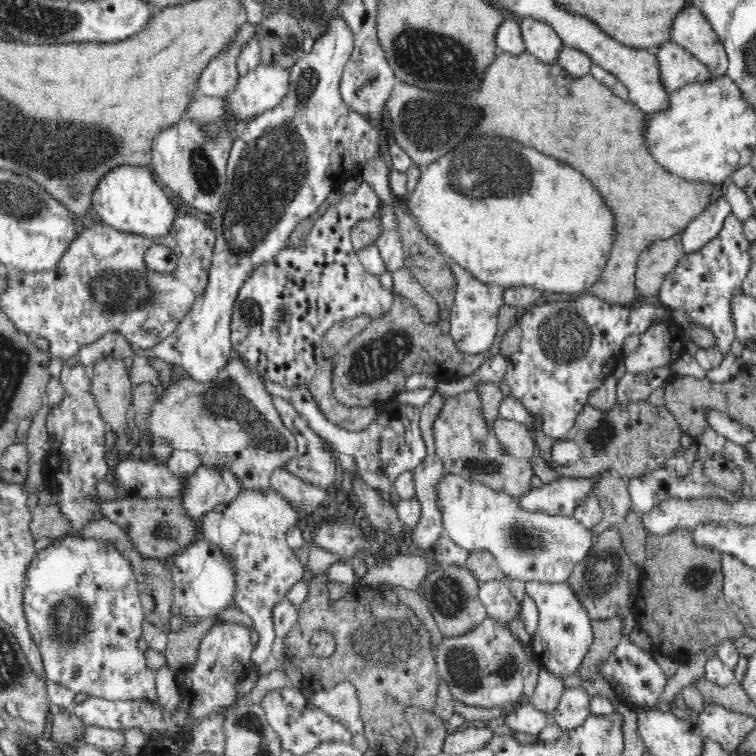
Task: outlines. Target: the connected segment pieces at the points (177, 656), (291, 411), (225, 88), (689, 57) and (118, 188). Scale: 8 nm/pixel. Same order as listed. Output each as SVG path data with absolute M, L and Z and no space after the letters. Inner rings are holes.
M207 617L196 624L191 624L186 630L180 632L167 631L167 643L164 654L169 667L176 671L195 659L198 643L202 635L214 623L219 622L219 618Z
M275 396L274 405L279 410L279 414L282 416L282 421L286 428L290 428L290 431L294 432L297 443L296 456L294 456L294 460L284 466L285 470L294 474L298 479L310 485L318 486L326 491L328 488L336 485L340 470L336 466L336 458L333 458L333 452L330 452L328 445L312 431L308 422L284 398Z
M246 22L242 24L241 31L238 32L234 44L226 50L227 52L215 59L209 68L202 73L202 78L198 82L199 94L224 98L236 90L238 80L241 74L237 66L238 54L240 54L241 46L248 42L248 39L253 35L255 28L252 24Z
M674 41L655 49L659 57L662 83L672 93L687 84L699 83L712 77L708 66Z
M124 165L114 168L101 178L93 194L91 205L102 223L122 232L142 238L162 238L174 230L178 214L172 198L166 196L151 166Z

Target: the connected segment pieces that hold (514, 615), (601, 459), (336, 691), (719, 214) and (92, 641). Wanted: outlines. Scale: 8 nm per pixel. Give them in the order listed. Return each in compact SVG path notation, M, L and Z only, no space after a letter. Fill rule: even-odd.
M488 580L479 584L479 599L487 612L487 618L508 627L514 620L522 620L522 605L503 581Z
M649 401L614 402L606 410L596 405L584 406L579 416L574 420L574 427L564 438L580 446L581 457L578 463L570 468L558 467L551 460L551 446L556 440L547 437L537 437L537 451L539 457L546 460L546 465L561 477L596 477L604 473L614 473L622 478L644 478L659 469L671 458L674 458L682 448L681 439L684 433L680 424L665 406L654 406Z
M342 680L334 688L314 693L310 700L313 706L339 722L348 732L360 733L362 721L359 715L359 698L354 684Z
M720 196L706 212L692 220L690 226L681 233L681 243L685 254L694 254L712 242L724 228L726 218L732 213L724 196Z
M65 535L53 540L50 546L37 552L26 572L26 584L23 594L24 614L28 628L43 662L43 674L47 681L58 682L66 686L74 694L84 693L90 697L100 697L106 700L140 700L153 701L157 699L155 672L148 668L144 652L138 647L138 638L142 634L144 620L143 606L137 591L139 574L130 561L116 551L111 545L82 536ZM64 602L76 602L84 608L84 628L74 638L72 634L62 634L58 614Z

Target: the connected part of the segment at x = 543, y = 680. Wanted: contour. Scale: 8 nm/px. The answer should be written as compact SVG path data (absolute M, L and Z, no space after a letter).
M542 668L535 692L530 697L530 703L533 704L533 707L538 712L545 714L545 716L550 716L552 719L554 710L556 710L564 692L565 686L561 678L556 678Z

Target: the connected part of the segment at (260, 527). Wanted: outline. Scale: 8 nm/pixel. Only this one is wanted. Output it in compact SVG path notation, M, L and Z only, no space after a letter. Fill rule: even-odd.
M270 487L264 491L244 489L238 498L227 503L223 511L206 512L198 520L200 537L216 544L234 563L236 594L233 604L250 616L252 626L258 631L258 642L251 652L254 669L266 662L276 637L271 608L285 598L293 584L302 580L304 566L298 561L296 552L287 545L286 534L290 528L299 527L303 517L296 503Z

